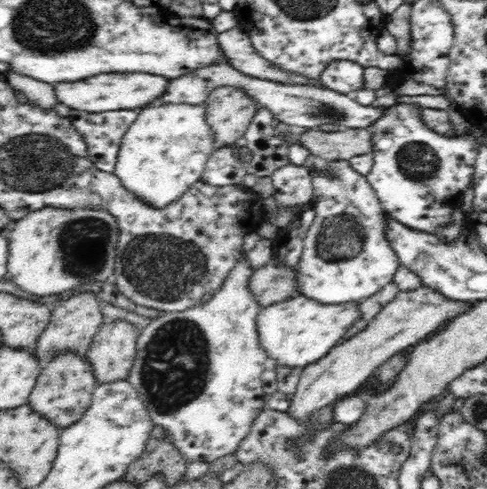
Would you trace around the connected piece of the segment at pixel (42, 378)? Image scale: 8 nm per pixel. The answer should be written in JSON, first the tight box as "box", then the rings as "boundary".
{"box":[27,352,97,430],"boundary":[[[64,352],[41,368],[27,404],[32,411],[60,430],[66,429],[78,422],[91,406],[97,384],[93,370],[84,356],[78,356],[75,352]]]}

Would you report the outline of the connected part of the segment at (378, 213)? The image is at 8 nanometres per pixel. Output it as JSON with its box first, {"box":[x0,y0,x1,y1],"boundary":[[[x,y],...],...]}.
{"box":[297,160,400,304],"boundary":[[[347,160],[325,161],[323,167],[311,170],[310,180],[313,195],[318,200],[313,204],[315,219],[303,240],[302,256],[297,264],[297,295],[306,296],[322,304],[360,302],[376,294],[385,284],[393,281],[400,266],[398,255],[390,246],[385,233],[388,214],[383,210],[378,195],[374,193],[367,178],[356,172]]]}

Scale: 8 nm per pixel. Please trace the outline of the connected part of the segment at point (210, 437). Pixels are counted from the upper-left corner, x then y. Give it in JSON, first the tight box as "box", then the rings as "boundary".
{"box":[127,258,270,470],"boundary":[[[240,258],[236,266],[228,272],[228,276],[226,276],[222,286],[220,286],[218,291],[213,293],[210,300],[196,305],[194,308],[183,310],[182,312],[164,312],[162,316],[158,316],[150,321],[150,323],[143,328],[143,332],[137,336],[134,364],[132,365],[127,380],[130,381],[130,384],[132,384],[132,387],[136,390],[136,393],[138,393],[138,397],[144,404],[154,426],[162,427],[162,429],[166,431],[166,435],[168,435],[168,439],[170,439],[169,442],[172,443],[172,446],[176,448],[178,453],[184,456],[184,459],[188,461],[188,464],[190,464],[194,470],[199,466],[207,466],[219,458],[236,453],[240,442],[249,436],[258,416],[266,409],[264,402],[260,401],[265,396],[261,374],[270,366],[270,359],[266,351],[260,346],[258,340],[256,317],[263,307],[255,301],[254,295],[248,288],[248,281],[253,272],[254,270],[251,268],[249,261]]]}

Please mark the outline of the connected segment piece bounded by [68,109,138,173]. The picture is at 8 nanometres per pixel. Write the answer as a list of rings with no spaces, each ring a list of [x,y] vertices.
[[[70,109],[68,117],[82,135],[87,146],[87,157],[102,172],[112,173],[124,133],[136,120],[138,110],[112,112],[76,112]]]

